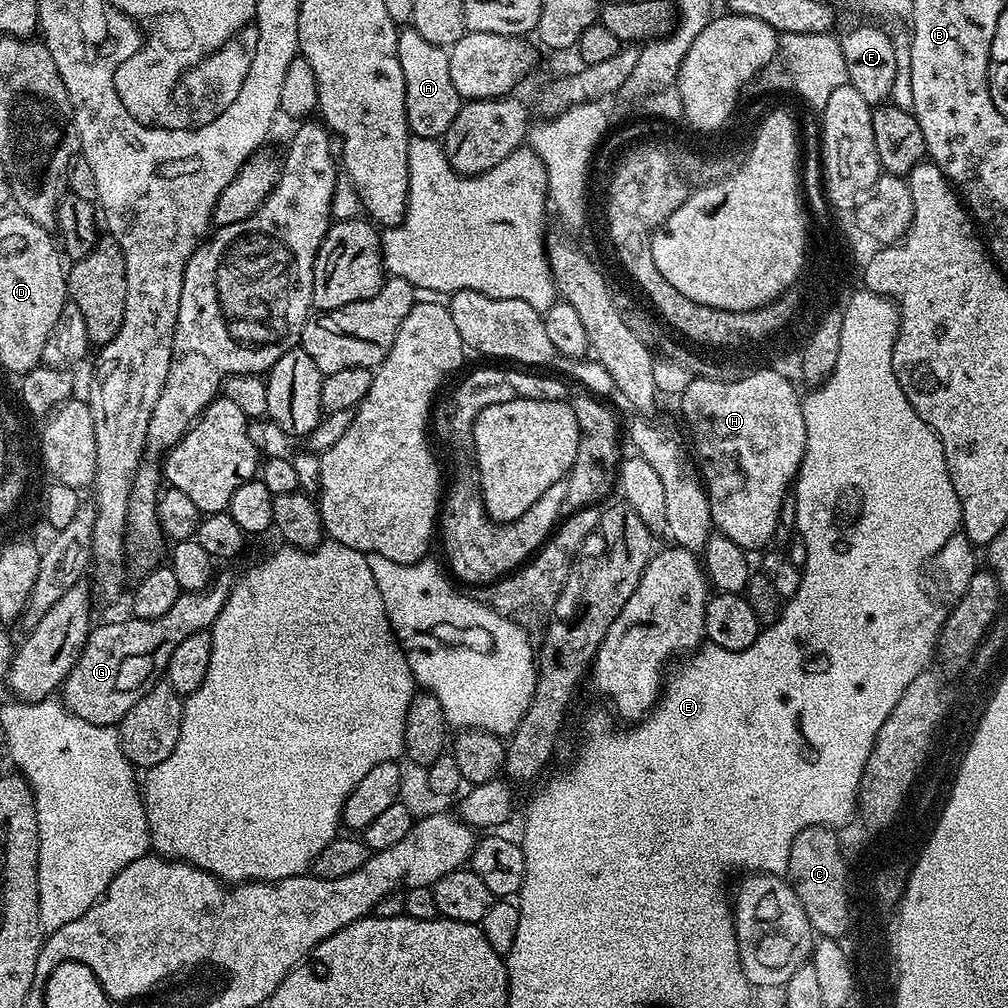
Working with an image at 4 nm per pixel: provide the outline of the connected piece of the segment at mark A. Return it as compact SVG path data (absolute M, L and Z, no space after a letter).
M411 26L401 29L397 36L398 60L402 65L403 80L406 84L409 133L415 139L439 139L450 128L464 103L451 81L448 53L428 42Z

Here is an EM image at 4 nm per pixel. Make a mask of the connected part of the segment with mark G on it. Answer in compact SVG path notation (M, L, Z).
M216 578L202 592L181 591L178 602L174 602L174 606L170 606L170 610L162 614L162 618L153 620L127 618L128 620L116 620L113 624L97 623L88 636L84 651L77 658L76 664L62 685L64 707L86 722L119 725L120 719L134 707L134 702L138 702L138 698L146 695L155 684L161 683L168 670L170 654L174 654L178 642L182 642L182 638L190 638L190 634L207 632L211 629L212 623L218 618L222 606L228 600L229 591L229 581Z

